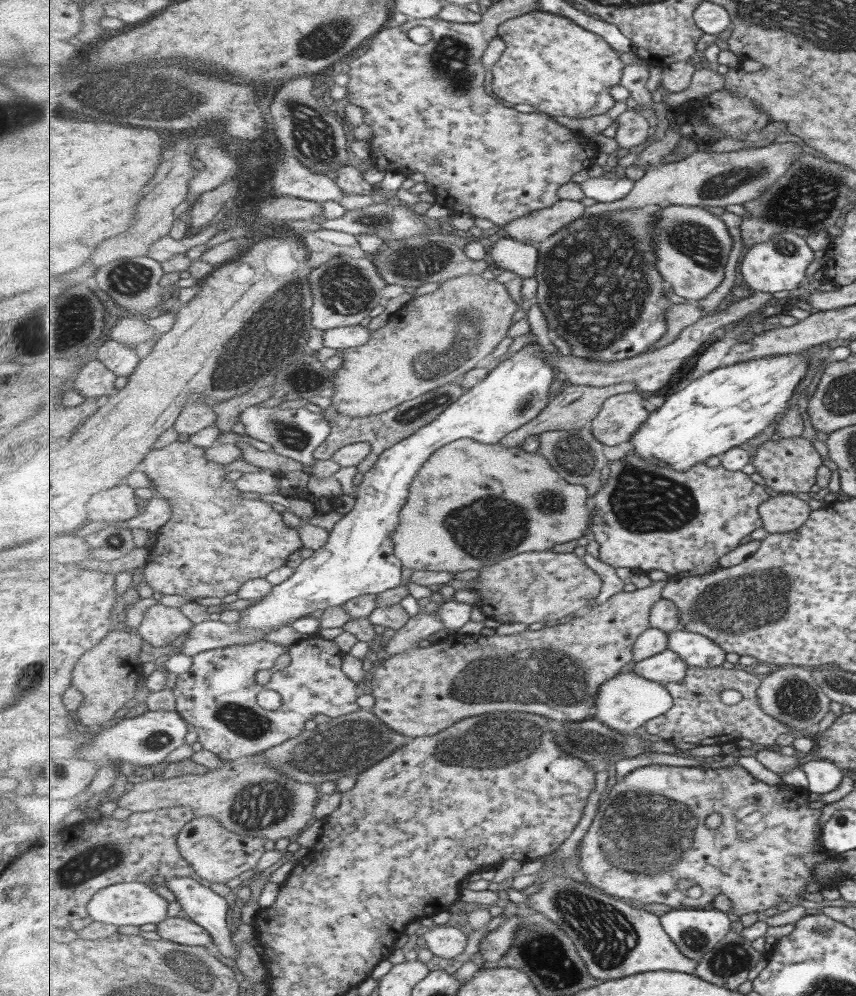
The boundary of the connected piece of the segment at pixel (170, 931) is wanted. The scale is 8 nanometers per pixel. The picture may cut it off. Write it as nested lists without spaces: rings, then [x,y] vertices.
[[[168,917],[158,925],[160,936],[180,945],[209,947],[215,944],[214,935],[189,917]]]

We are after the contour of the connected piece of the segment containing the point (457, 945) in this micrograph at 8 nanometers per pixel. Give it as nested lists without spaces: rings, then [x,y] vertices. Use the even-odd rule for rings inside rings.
[[[447,924],[435,926],[430,931],[424,930],[422,935],[429,945],[429,950],[434,955],[450,961],[456,958],[456,956],[464,954],[466,946],[468,946],[467,930],[454,928]]]

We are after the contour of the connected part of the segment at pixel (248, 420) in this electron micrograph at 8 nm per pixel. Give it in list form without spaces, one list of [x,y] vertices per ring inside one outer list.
[[[251,406],[241,415],[247,434],[253,438],[272,445],[281,455],[295,458],[307,466],[306,472],[316,464],[315,450],[333,433],[333,426],[322,412],[311,412],[302,407],[299,409],[282,409],[274,407]]]

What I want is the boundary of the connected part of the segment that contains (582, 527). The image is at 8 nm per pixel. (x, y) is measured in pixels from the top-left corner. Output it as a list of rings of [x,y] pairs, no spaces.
[[[460,439],[455,443],[441,448],[431,456],[422,471],[419,472],[415,481],[411,484],[409,501],[404,505],[401,512],[400,526],[394,531],[393,538],[396,543],[396,555],[404,562],[404,567],[412,571],[433,571],[458,573],[468,570],[482,570],[492,567],[504,560],[518,556],[526,552],[543,552],[554,549],[565,543],[570,543],[584,536],[584,532],[593,525],[596,518],[595,508],[592,504],[593,496],[589,485],[572,483],[558,472],[547,456],[541,452],[526,452],[521,446],[509,447],[502,443],[486,444],[476,439]]]

